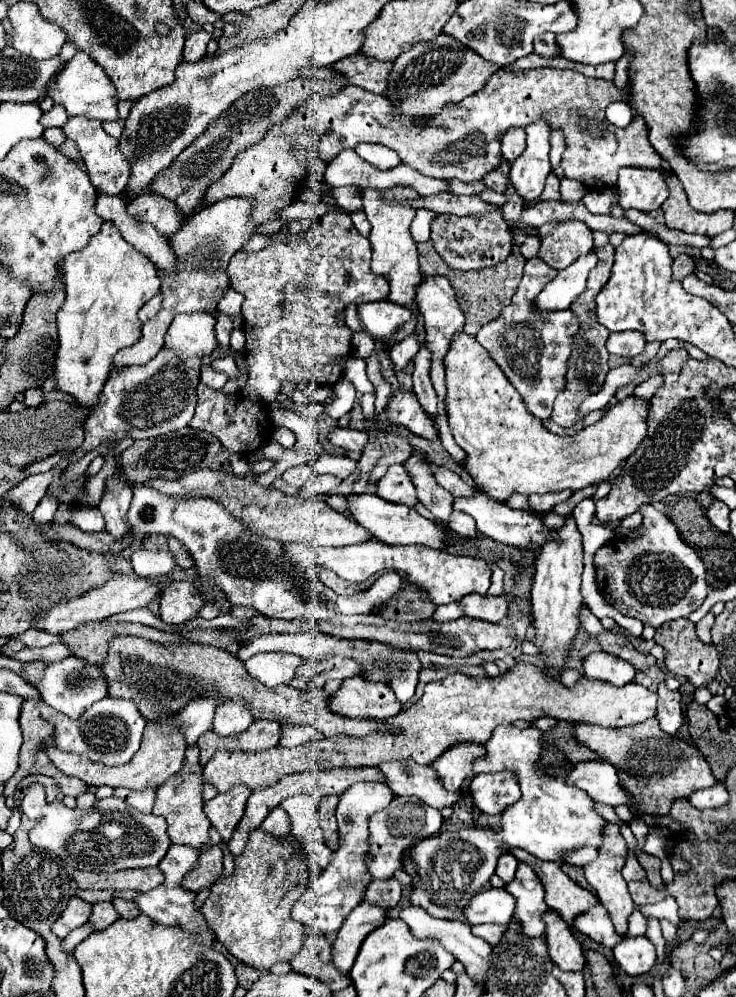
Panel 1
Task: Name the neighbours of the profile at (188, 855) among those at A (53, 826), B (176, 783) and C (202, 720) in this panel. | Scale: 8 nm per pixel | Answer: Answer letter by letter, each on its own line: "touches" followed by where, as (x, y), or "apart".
A: touches (165, 854)
B: touches (187, 845)
C: apart

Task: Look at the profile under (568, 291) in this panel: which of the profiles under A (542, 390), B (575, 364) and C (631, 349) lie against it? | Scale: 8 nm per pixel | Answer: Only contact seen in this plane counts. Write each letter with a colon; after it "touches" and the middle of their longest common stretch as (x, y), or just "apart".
A: touches (538, 293)
B: touches (586, 279)
C: apart

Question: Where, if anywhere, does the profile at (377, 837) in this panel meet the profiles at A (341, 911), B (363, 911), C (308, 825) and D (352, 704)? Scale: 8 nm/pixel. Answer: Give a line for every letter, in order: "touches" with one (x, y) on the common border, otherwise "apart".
A: touches (368, 837)
B: apart
C: apart
D: apart

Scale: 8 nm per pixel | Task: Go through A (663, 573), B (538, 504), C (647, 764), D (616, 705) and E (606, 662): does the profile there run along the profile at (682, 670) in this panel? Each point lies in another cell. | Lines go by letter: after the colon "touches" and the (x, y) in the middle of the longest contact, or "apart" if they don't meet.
A: touches (671, 620)
B: apart
C: apart
D: apart
E: apart

